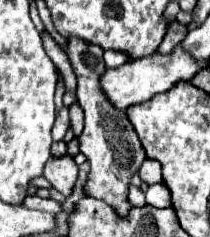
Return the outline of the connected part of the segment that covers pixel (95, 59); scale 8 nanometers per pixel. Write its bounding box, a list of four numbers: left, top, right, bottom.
[65,38,145,214]

